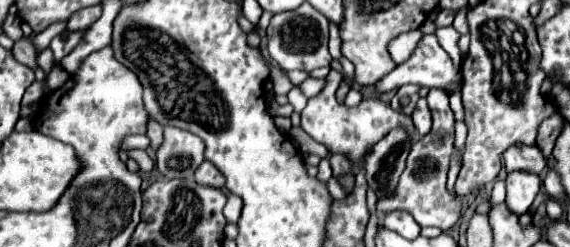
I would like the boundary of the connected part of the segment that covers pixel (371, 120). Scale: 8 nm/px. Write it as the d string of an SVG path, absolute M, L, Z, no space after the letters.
M332 70L328 74L328 82L326 88L308 100L308 106L302 110L302 128L316 140L322 142L330 152L344 152L350 156L352 162L356 162L370 144L382 140L392 128L396 126L404 126L408 130L408 134L414 134L414 124L408 116L394 112L390 108L390 104L386 104L380 98L366 98L362 100L360 106L356 108L348 108L348 106L340 106L336 102L336 90L342 82L342 74L338 74L336 70Z

